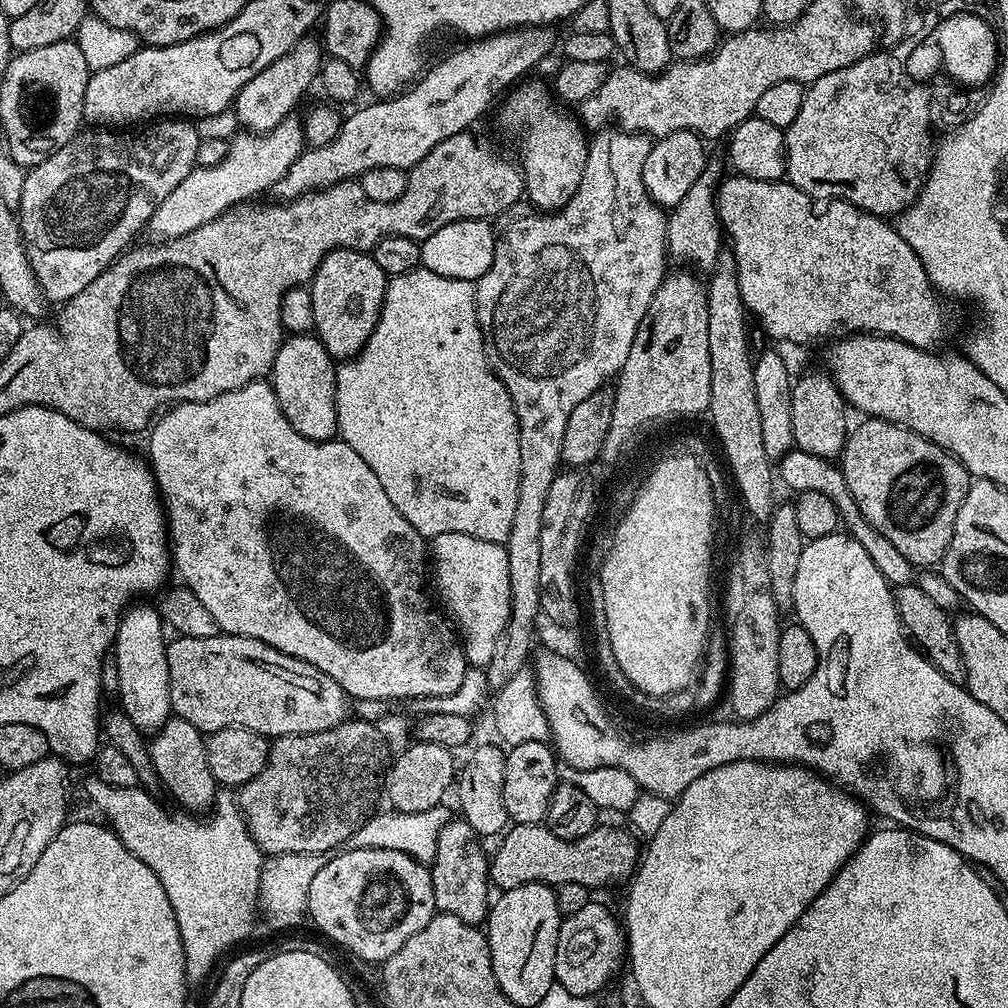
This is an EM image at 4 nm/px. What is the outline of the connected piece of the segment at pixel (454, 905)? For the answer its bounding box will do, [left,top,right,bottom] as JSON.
[430,818,490,925]

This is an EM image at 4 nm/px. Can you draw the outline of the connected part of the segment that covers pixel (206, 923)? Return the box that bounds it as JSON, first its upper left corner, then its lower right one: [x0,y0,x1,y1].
[84,774,266,982]

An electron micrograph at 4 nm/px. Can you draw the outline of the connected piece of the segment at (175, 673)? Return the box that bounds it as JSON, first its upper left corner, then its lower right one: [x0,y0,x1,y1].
[166,632,350,740]

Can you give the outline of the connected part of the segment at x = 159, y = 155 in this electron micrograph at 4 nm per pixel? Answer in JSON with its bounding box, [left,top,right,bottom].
[18,118,201,302]

